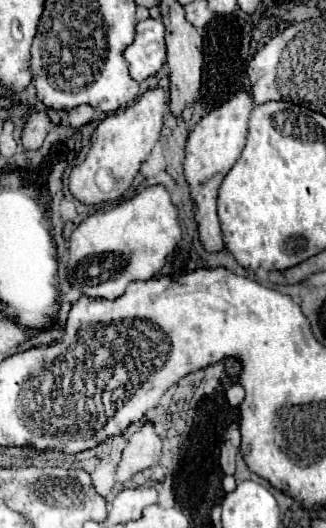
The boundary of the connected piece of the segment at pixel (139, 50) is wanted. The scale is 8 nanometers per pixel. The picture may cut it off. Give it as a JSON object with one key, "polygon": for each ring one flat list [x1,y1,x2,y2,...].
{"polygon":[[147,18,137,24,135,42,125,50,125,60,129,62,129,74,133,80,143,82,155,76,165,64,165,40,163,22]]}

